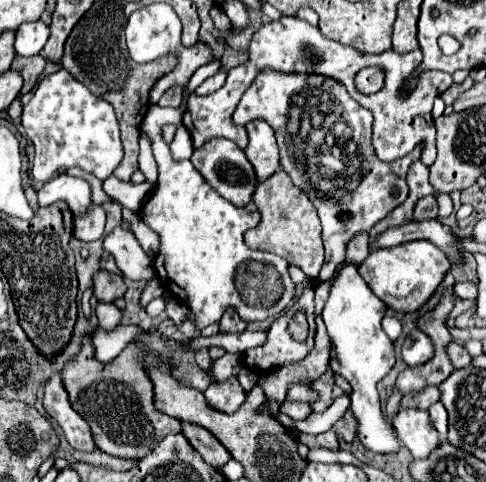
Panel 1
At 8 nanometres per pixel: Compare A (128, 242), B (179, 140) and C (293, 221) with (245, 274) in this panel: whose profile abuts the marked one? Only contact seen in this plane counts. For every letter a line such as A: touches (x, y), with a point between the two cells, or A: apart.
A: touches (153, 266)
B: touches (174, 155)
C: touches (260, 249)

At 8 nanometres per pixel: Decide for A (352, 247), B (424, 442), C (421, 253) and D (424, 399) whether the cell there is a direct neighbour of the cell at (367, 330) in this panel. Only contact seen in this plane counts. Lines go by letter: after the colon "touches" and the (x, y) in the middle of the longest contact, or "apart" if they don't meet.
A: touches (348, 265)
B: touches (395, 434)
C: touches (369, 288)
D: apart

